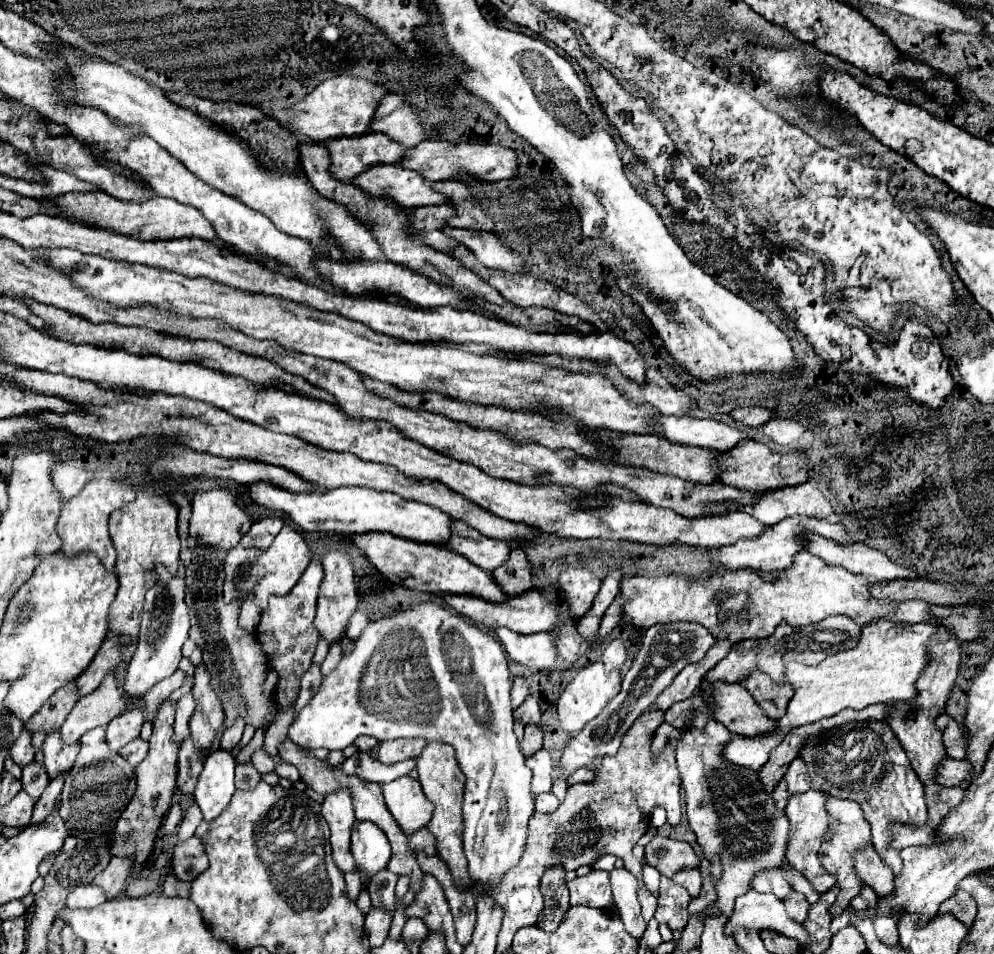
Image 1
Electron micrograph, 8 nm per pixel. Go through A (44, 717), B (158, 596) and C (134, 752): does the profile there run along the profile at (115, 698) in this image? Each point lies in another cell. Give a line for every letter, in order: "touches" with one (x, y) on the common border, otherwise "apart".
A: touches (69, 713)
B: touches (126, 696)
C: apart

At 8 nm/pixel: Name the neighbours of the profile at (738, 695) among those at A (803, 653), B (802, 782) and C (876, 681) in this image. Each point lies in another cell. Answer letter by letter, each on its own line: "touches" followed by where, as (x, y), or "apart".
A: touches (721, 681)
B: apart
C: touches (756, 734)

